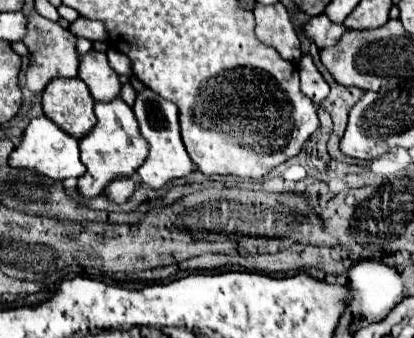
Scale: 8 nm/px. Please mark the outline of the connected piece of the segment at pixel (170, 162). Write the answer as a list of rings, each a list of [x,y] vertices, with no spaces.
[[[144,87],[142,91],[136,93],[136,101],[132,107],[138,125],[140,125],[140,133],[142,137],[148,141],[150,145],[150,153],[146,157],[146,161],[142,163],[142,167],[136,171],[138,179],[142,183],[146,183],[152,189],[160,189],[162,185],[166,185],[168,181],[176,179],[176,177],[186,177],[192,169],[194,163],[186,153],[186,147],[182,143],[180,137],[180,123],[178,123],[178,107],[172,101],[160,99],[160,95],[148,87]]]

